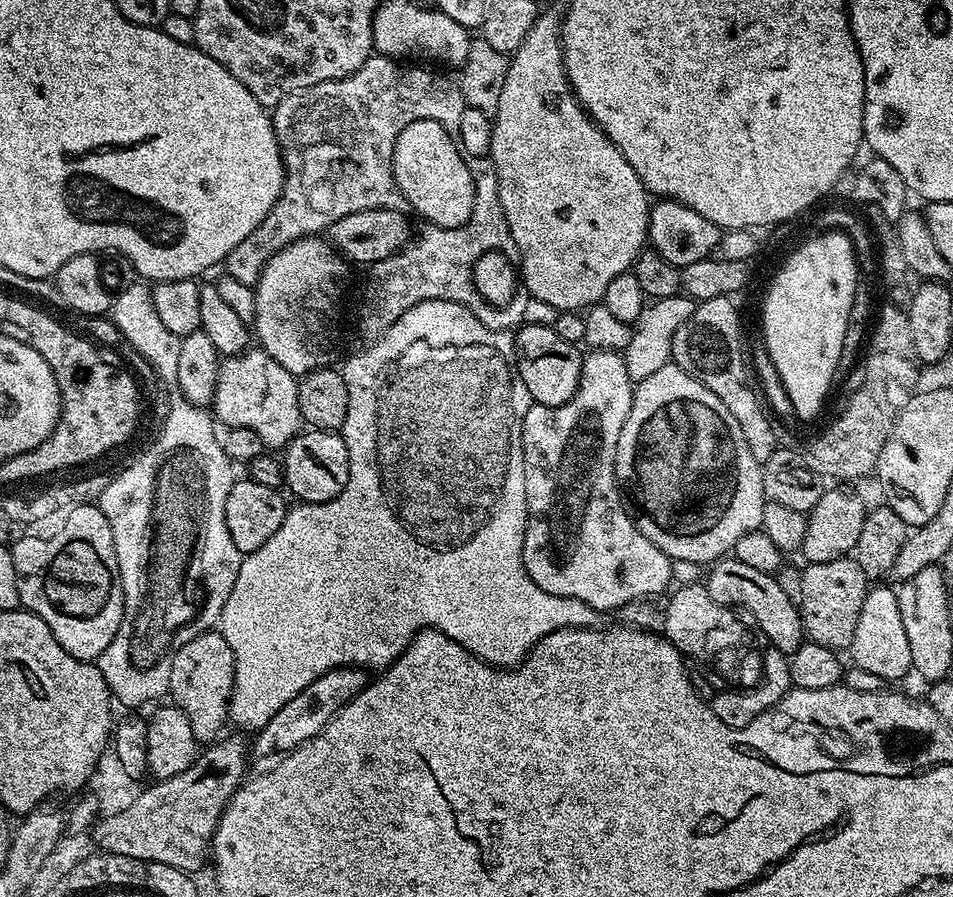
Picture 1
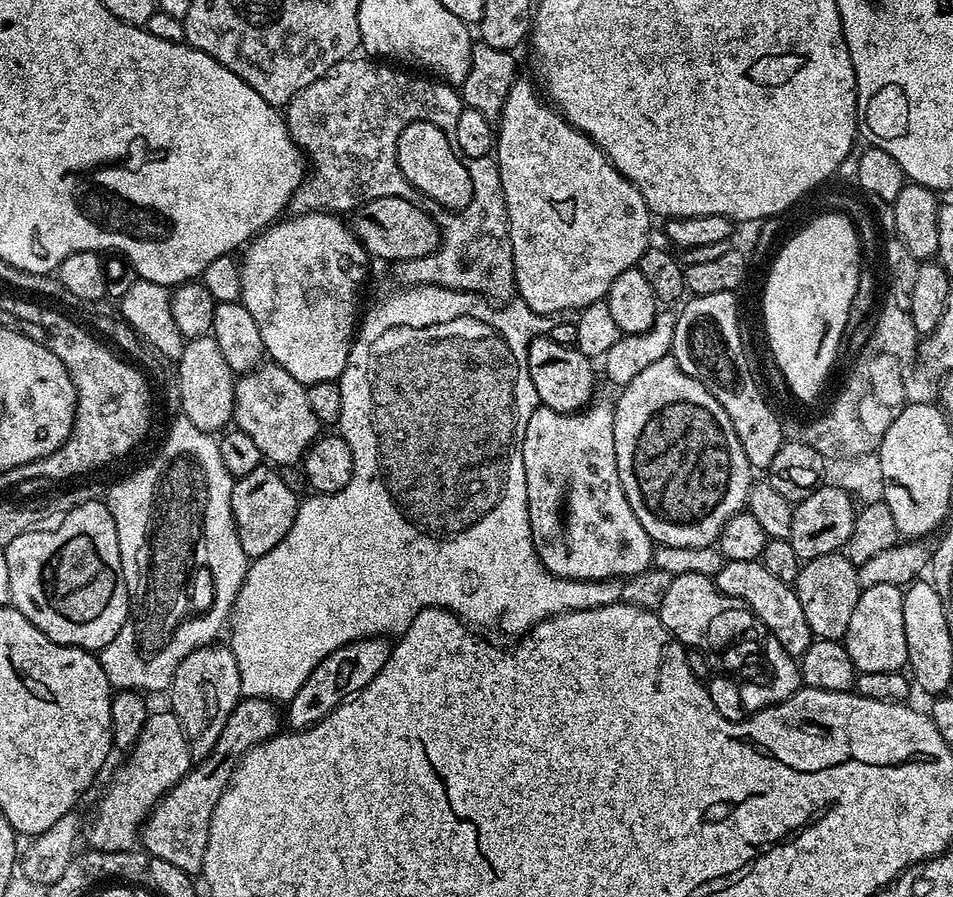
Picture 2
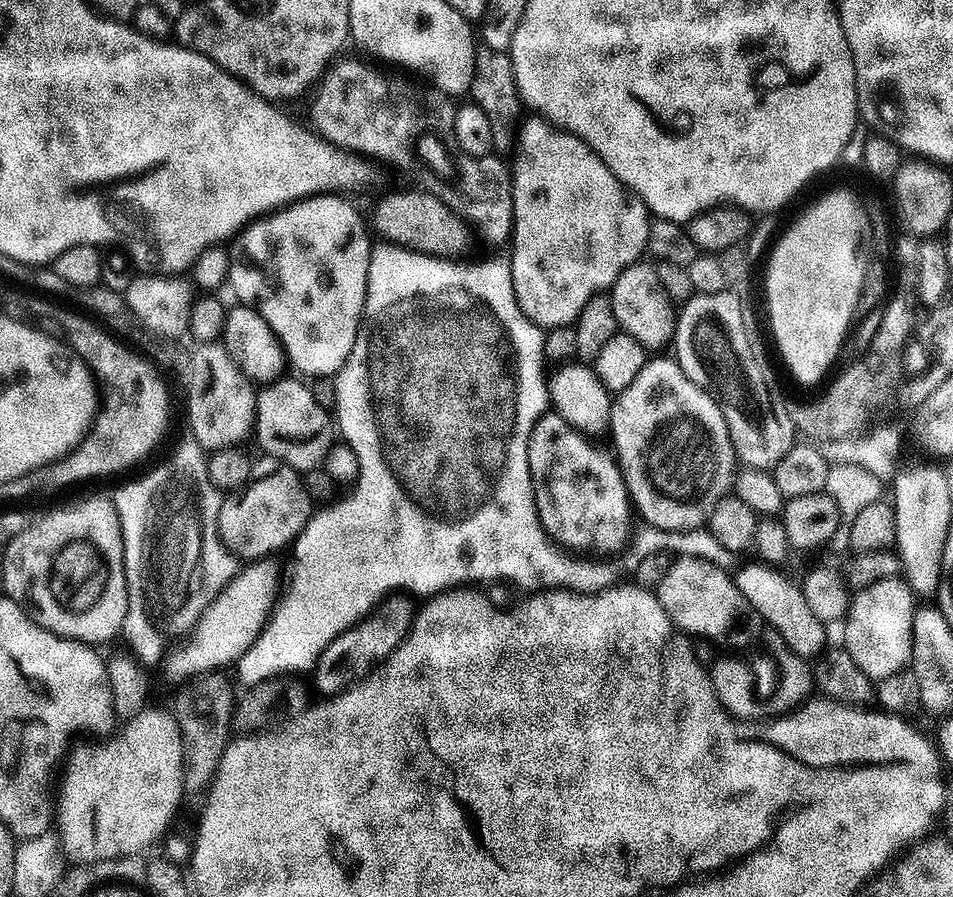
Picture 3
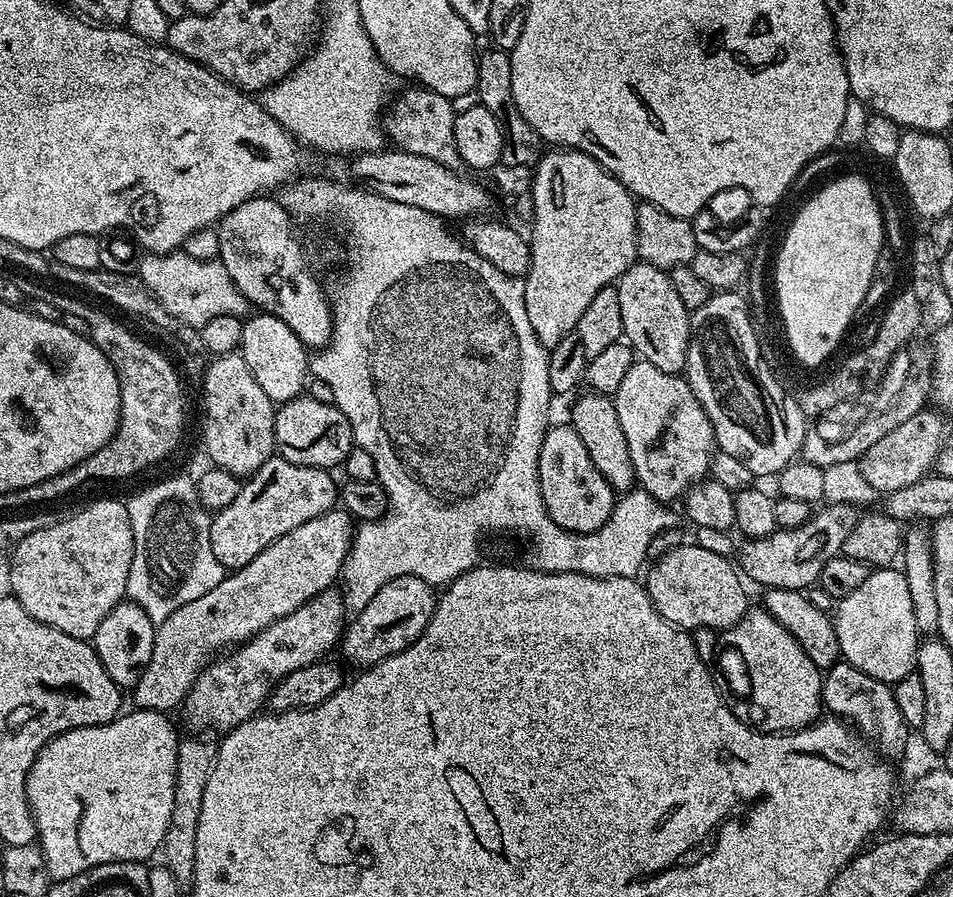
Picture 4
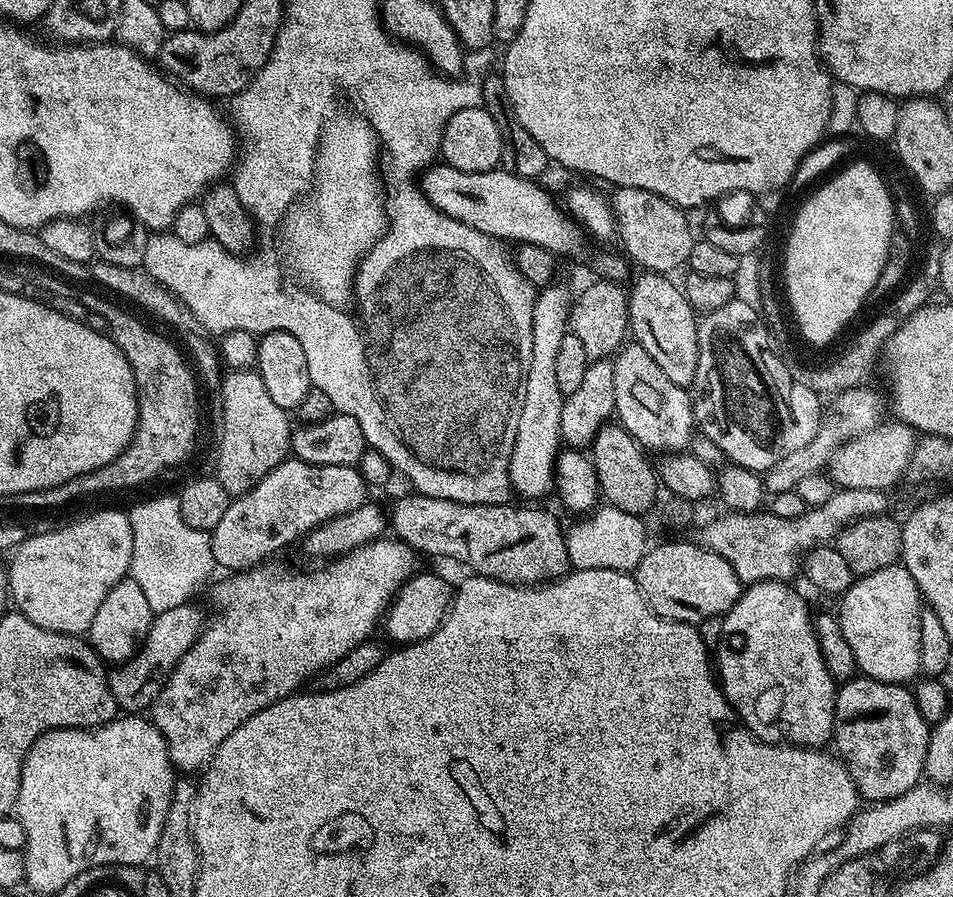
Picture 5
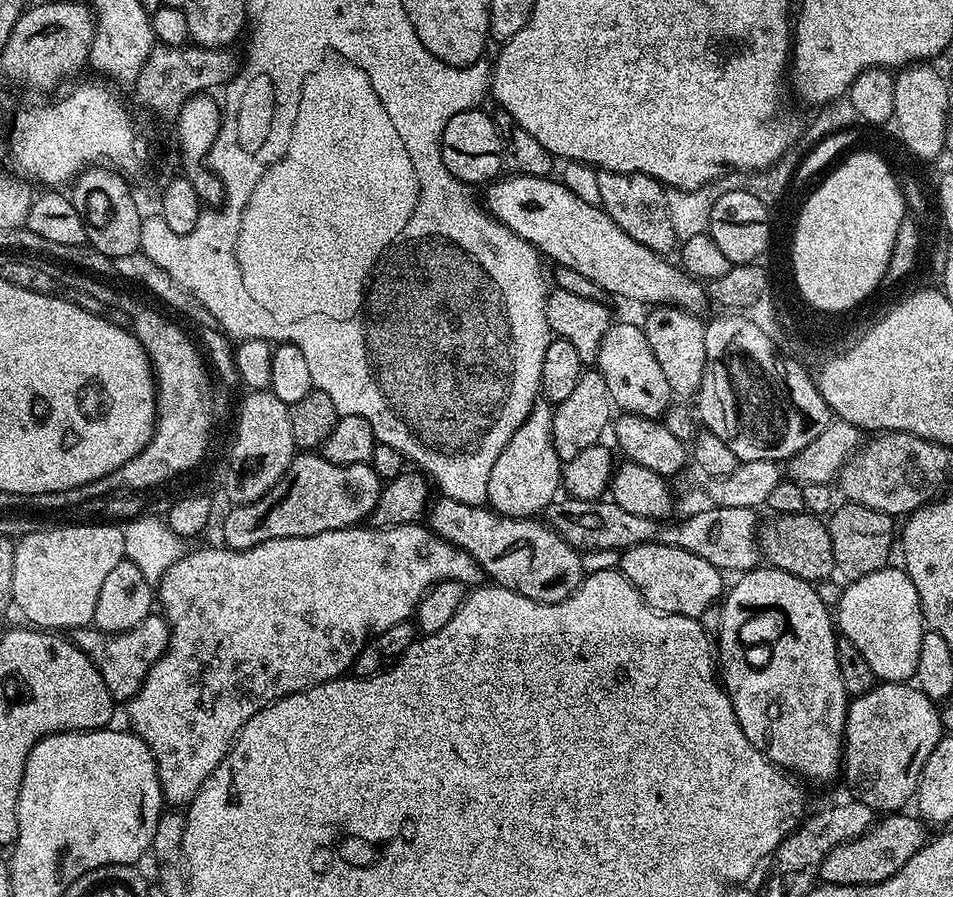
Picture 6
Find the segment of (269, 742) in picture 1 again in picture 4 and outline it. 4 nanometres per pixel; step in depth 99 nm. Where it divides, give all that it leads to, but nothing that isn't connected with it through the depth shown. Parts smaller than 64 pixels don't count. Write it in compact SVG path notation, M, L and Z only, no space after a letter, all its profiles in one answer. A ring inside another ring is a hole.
M390 578L390 582L386 582L386 586L382 586L378 594L374 594L374 598L370 598L370 602L366 602L366 606L347 621L338 645L339 651L344 651L345 658L356 670L373 668L378 662L406 650L420 637L434 614L437 599L437 589L422 578Z

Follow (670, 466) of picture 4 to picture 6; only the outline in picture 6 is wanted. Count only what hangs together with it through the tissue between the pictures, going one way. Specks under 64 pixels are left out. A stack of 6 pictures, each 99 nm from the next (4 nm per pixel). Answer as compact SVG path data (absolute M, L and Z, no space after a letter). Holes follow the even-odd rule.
M613 322L598 346L594 368L606 378L606 390L621 413L660 418L673 403L674 397L662 374L662 366L658 366L658 358L654 358L654 350L650 350L650 342L646 342L646 334L639 323Z

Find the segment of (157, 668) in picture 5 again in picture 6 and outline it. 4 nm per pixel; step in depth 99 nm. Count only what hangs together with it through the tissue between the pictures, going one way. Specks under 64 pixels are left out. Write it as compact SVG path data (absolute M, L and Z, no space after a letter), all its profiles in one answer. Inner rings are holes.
M153 614L129 632L102 632L95 626L89 626L71 629L70 639L96 663L97 670L102 674L102 682L106 682L106 690L110 690L113 701L127 702L138 694L146 674L167 650L168 633L167 620L163 615Z

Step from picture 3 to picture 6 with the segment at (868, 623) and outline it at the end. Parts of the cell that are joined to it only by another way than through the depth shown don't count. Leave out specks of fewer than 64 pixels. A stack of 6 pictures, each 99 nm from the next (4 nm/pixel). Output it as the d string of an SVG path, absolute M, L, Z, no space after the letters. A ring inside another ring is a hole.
M889 566L853 580L847 587L841 591L840 603L834 608L839 635L858 646L858 654L870 662L870 670L874 670L877 681L911 681L916 675L918 652L922 650L926 631L914 582L910 582L903 567Z

